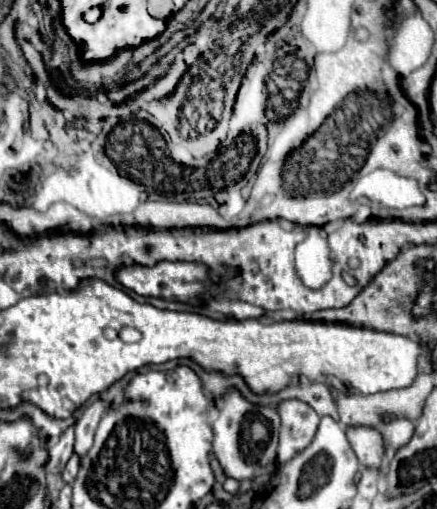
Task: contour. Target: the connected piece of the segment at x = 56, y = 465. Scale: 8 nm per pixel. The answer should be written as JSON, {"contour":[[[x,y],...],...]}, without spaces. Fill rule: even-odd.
{"contour":[[[74,425],[68,427],[68,429],[64,431],[62,439],[60,439],[56,445],[52,445],[48,451],[50,451],[50,461],[48,461],[48,465],[46,465],[46,471],[48,471],[50,475],[56,475],[56,473],[60,473],[60,471],[64,469],[66,461],[68,461],[68,459],[72,457],[72,453],[74,453]]]}

